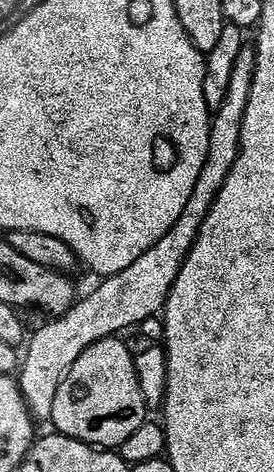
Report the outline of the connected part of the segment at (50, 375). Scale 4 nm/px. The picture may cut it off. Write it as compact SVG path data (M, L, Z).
M247 44L235 59L223 108L212 115L207 160L203 164L203 172L199 172L195 192L191 192L191 200L187 202L187 208L183 208L183 216L175 220L175 228L171 228L171 232L163 236L155 248L143 252L143 256L139 256L131 268L123 268L123 272L98 281L101 283L86 298L85 295L78 297L77 303L66 314L46 321L46 326L39 327L34 334L32 331L23 350L19 381L25 403L34 419L52 419L55 396L59 396L59 384L63 384L75 360L79 360L79 356L83 356L91 344L124 335L124 330L133 330L148 318L156 314L158 317L164 311L171 288L175 288L175 280L179 280L179 272L203 228L203 220L207 220L207 212L211 212L231 168L235 168L235 160L239 160L243 120L247 116L247 100L251 100L251 84L255 80L256 67L256 49Z

